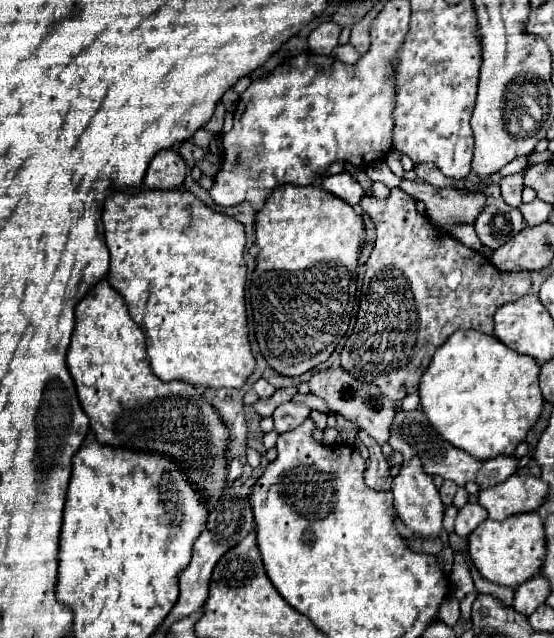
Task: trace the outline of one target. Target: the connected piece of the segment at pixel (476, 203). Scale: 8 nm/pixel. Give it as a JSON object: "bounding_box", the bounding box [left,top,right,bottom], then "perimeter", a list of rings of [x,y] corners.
{"bounding_box":[401,180,487,230],"perimeter":[[[403,180],[401,188],[411,198],[423,202],[425,216],[443,230],[449,230],[455,224],[475,224],[477,216],[487,206],[485,194],[473,194],[455,188],[437,188],[411,180]]]}

